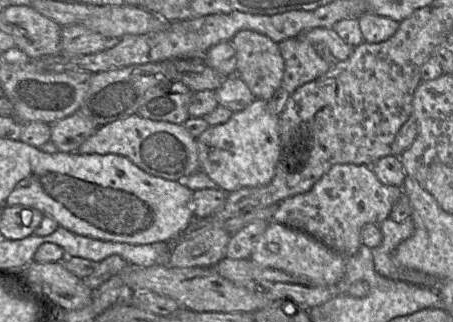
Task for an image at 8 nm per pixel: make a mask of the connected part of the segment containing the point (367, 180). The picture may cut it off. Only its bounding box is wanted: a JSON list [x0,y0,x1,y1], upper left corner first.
[271,164,402,258]

